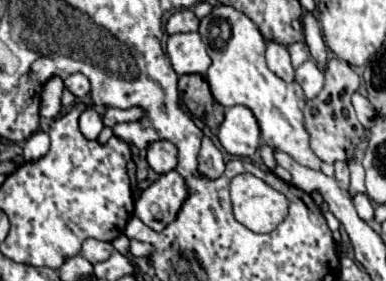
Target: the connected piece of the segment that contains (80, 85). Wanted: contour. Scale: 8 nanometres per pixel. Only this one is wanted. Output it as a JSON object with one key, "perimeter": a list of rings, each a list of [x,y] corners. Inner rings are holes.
{"perimeter":[[[73,73],[65,79],[65,87],[79,99],[83,99],[89,93],[89,79],[81,73]]]}

